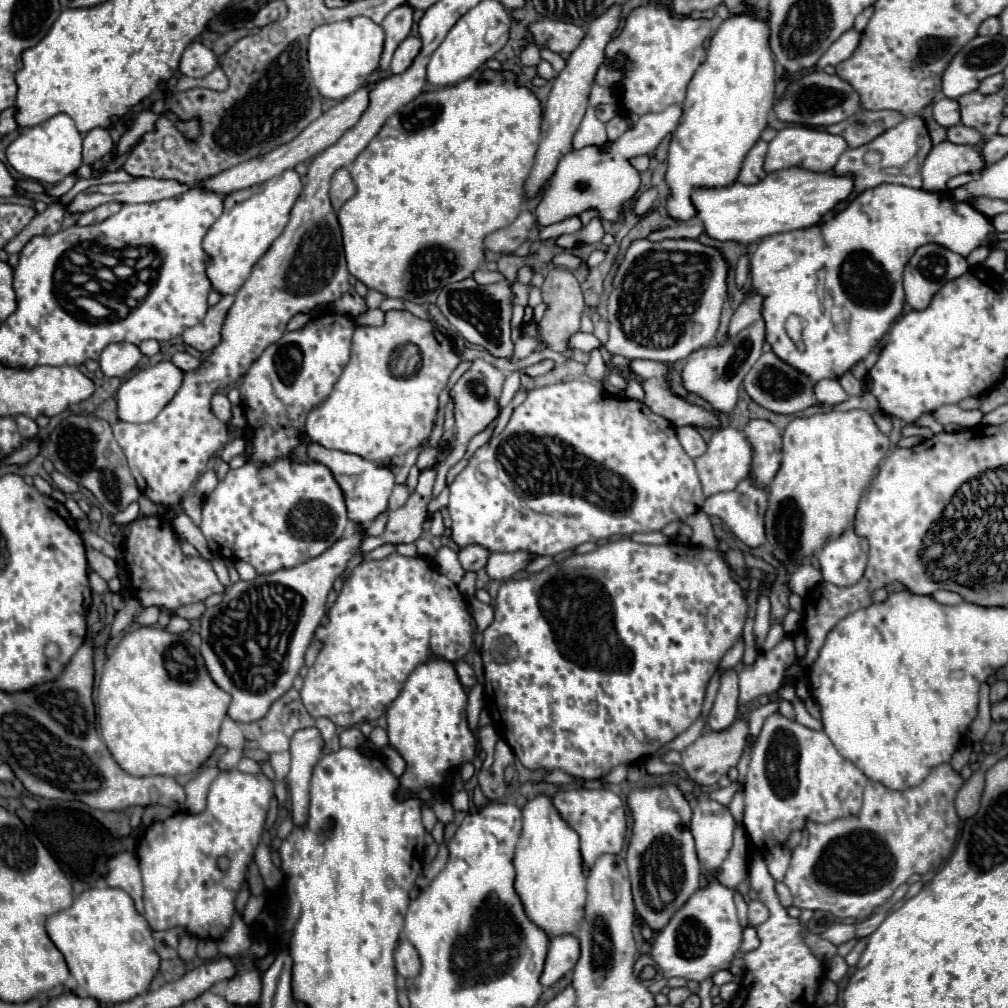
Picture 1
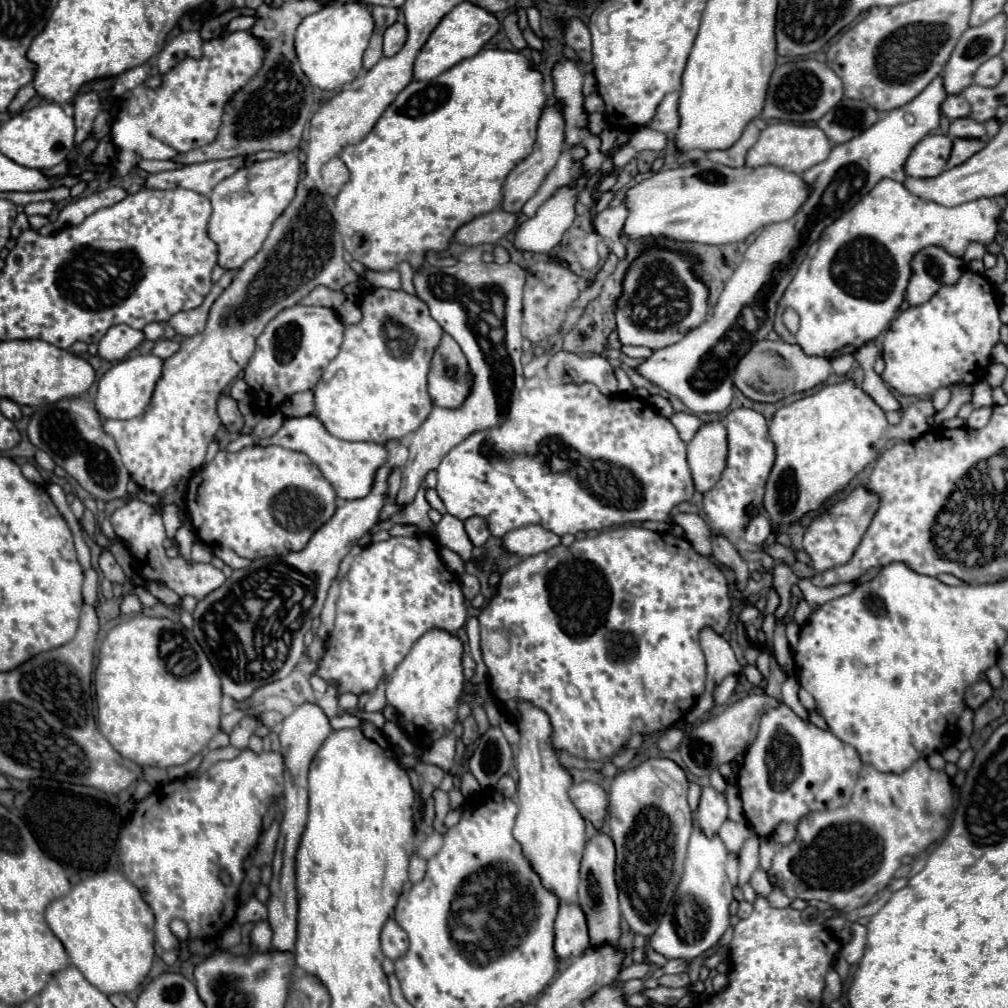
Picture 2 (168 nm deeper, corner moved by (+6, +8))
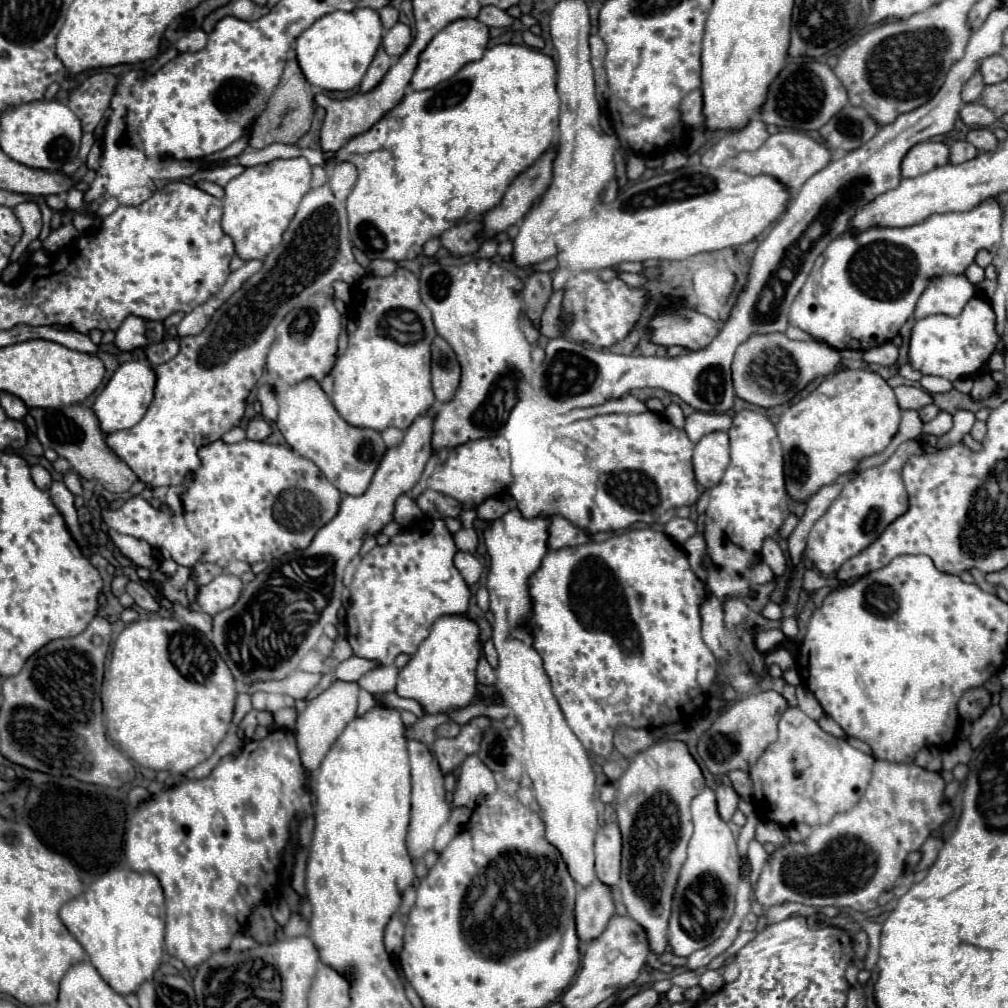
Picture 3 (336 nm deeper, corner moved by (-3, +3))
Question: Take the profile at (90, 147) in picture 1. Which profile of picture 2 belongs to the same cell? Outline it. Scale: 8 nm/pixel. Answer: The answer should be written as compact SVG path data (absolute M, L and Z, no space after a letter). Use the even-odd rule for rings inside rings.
M83 92L73 98L73 118L77 126L75 144L81 144L89 134L95 116L101 112L101 98L97 92Z

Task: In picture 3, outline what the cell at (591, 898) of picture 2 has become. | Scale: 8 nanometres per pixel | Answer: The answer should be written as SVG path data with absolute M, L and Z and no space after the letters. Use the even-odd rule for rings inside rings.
M616 823L604 825L596 835L596 879L618 891L622 839Z

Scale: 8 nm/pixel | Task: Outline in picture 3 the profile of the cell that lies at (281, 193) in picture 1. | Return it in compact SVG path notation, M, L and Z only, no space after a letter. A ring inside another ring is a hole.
M296 157L246 167L242 175L232 179L224 187L226 195L222 199L224 205L222 229L234 241L236 255L242 261L264 259L280 245L282 233L292 221L300 199L310 191L310 179L312 179L310 163L304 157Z

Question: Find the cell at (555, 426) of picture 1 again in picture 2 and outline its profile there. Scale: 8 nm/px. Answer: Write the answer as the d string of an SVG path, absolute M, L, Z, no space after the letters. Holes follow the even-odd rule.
M531 378L525 382L521 390L521 416L519 422L505 422L497 428L473 432L467 436L461 444L457 444L453 450L445 454L437 468L437 494L443 500L449 514L453 514L459 520L467 520L471 516L481 516L487 520L489 530L493 536L503 538L513 528L521 528L527 524L541 524L549 528L551 532L563 536L563 534L579 534L589 530L603 530L613 524L625 524L625 522L645 522L645 520L667 520L671 516L671 510L685 500L691 500L695 488L693 480L689 476L689 466L685 458L685 442L681 440L677 428L671 424L669 418L657 414L657 410L651 406L651 402L633 398L633 396L601 396L593 384L583 386L553 386L545 378Z

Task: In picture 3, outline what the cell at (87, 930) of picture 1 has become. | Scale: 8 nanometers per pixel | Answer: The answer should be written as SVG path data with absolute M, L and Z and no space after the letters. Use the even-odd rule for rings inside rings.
M112 869L96 881L86 871L78 871L78 875L82 895L60 909L60 919L116 993L136 993L142 981L154 977L162 959L166 919L162 887L152 873Z

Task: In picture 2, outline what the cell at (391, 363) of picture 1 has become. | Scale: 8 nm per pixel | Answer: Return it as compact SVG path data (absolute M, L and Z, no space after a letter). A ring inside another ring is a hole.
M367 288L357 298L363 312L361 322L345 328L345 338L337 358L327 366L325 374L315 386L315 414L325 424L327 432L341 440L369 440L387 444L389 440L405 438L421 426L421 420L433 408L427 392L427 372L433 348L443 336L443 328L429 316L425 302L405 290Z

